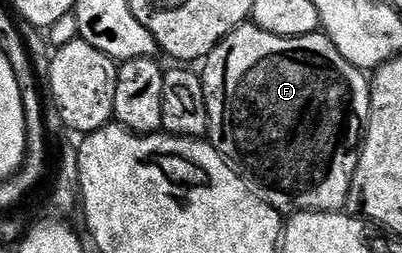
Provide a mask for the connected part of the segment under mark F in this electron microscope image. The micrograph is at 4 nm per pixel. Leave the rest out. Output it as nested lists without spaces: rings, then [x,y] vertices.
[[[246,22],[237,28],[234,32],[229,35],[225,40],[222,40],[220,44],[217,45],[217,49],[210,52],[207,59],[204,61],[203,67],[205,67],[205,72],[203,71],[203,79],[205,81],[205,105],[209,111],[209,136],[211,137],[211,143],[226,160],[232,162],[246,177],[249,176],[254,180],[252,183],[256,185],[258,189],[263,193],[266,200],[269,201],[270,205],[277,209],[278,212],[282,214],[292,214],[294,212],[340,212],[346,206],[345,203],[349,200],[349,191],[354,191],[355,188],[355,177],[357,174],[357,167],[361,161],[361,146],[365,138],[365,133],[367,131],[367,125],[369,123],[369,117],[373,111],[373,90],[371,87],[371,80],[368,75],[362,69],[357,68],[351,62],[347,62],[347,58],[343,58],[343,54],[339,54],[339,50],[330,42],[328,36],[324,34],[314,34],[311,36],[280,36],[279,34],[271,34],[267,30],[257,27],[256,24],[252,22]]]

